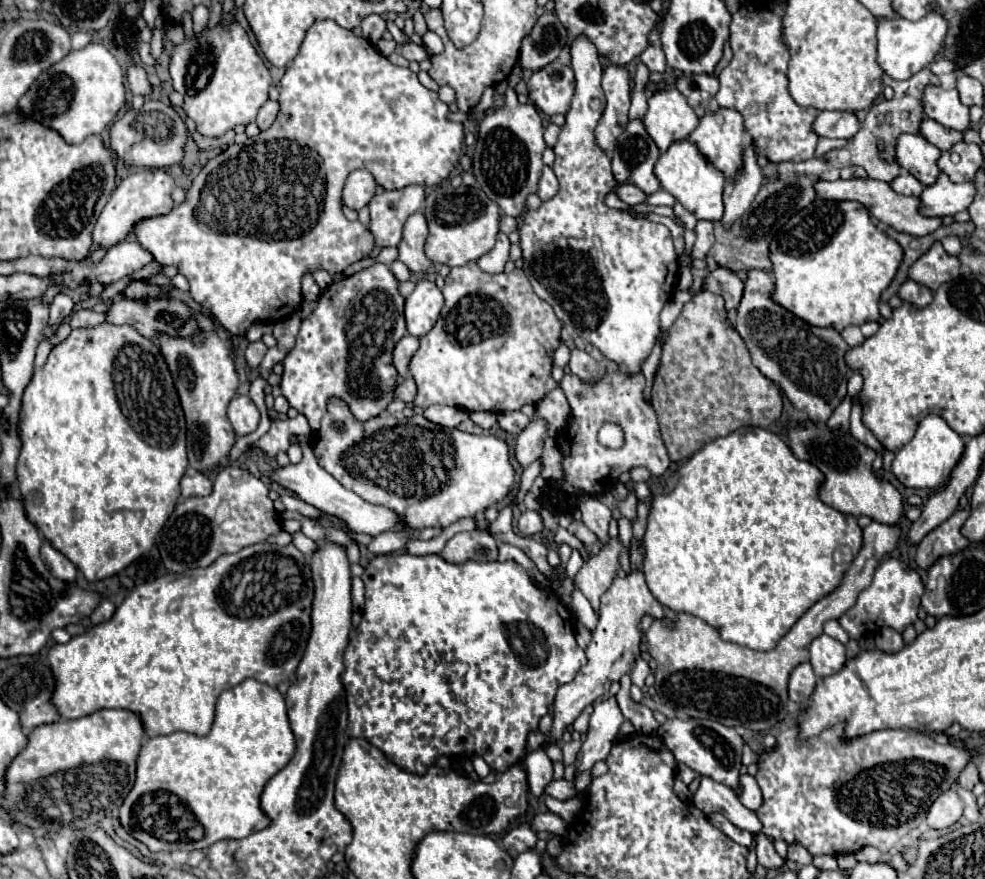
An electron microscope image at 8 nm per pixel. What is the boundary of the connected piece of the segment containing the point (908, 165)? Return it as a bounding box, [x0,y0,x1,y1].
[897,134,941,186]

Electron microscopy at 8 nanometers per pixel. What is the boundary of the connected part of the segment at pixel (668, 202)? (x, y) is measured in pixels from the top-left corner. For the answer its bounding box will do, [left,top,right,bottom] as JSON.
[643,190,675,206]

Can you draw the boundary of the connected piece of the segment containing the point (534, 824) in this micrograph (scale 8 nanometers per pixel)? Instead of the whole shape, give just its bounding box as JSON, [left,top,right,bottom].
[529,812,565,836]

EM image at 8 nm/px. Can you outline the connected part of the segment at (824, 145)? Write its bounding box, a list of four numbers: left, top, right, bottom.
[815,138,848,158]

